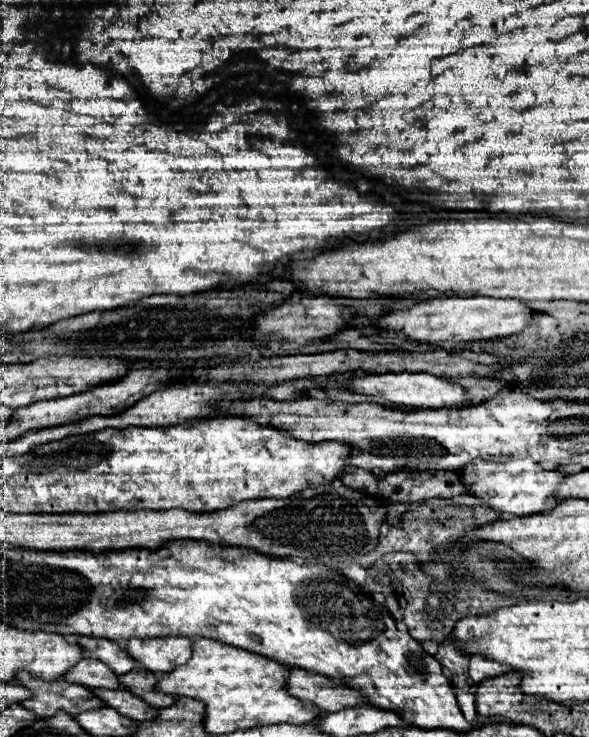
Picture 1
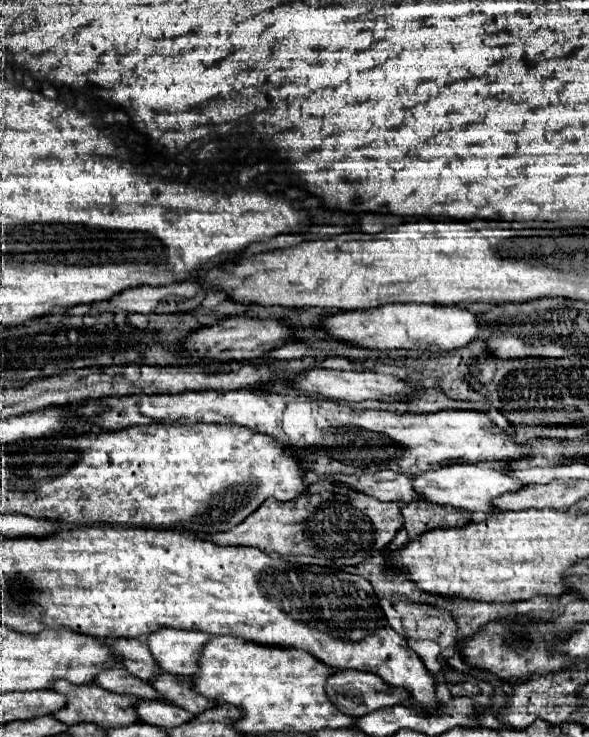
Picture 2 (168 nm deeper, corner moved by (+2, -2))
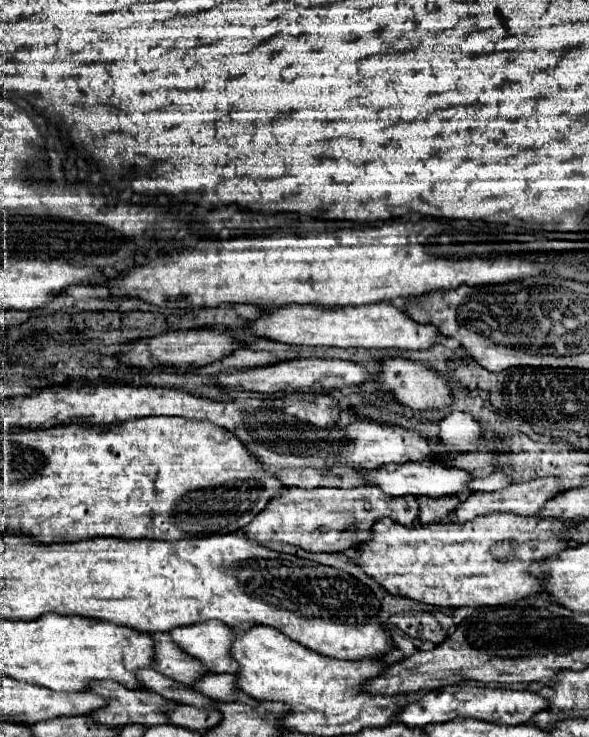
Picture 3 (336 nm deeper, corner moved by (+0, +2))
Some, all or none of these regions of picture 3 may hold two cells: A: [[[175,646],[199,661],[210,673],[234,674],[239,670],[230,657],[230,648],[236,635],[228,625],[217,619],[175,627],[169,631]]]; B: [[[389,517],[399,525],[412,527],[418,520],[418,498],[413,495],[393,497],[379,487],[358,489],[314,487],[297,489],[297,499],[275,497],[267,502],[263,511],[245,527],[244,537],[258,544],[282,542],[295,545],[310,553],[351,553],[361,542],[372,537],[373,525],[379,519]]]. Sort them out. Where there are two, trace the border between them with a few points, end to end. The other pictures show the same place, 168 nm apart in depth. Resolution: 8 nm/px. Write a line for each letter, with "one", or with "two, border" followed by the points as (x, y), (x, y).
A: one
B: one

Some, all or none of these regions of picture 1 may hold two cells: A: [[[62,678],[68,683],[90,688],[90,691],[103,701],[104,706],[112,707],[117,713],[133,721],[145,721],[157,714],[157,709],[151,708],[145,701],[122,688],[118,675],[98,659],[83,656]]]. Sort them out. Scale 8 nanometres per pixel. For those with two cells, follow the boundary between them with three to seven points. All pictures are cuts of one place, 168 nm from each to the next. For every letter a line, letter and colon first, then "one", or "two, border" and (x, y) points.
A: two, border (120, 687), (105, 687), (90, 688)

